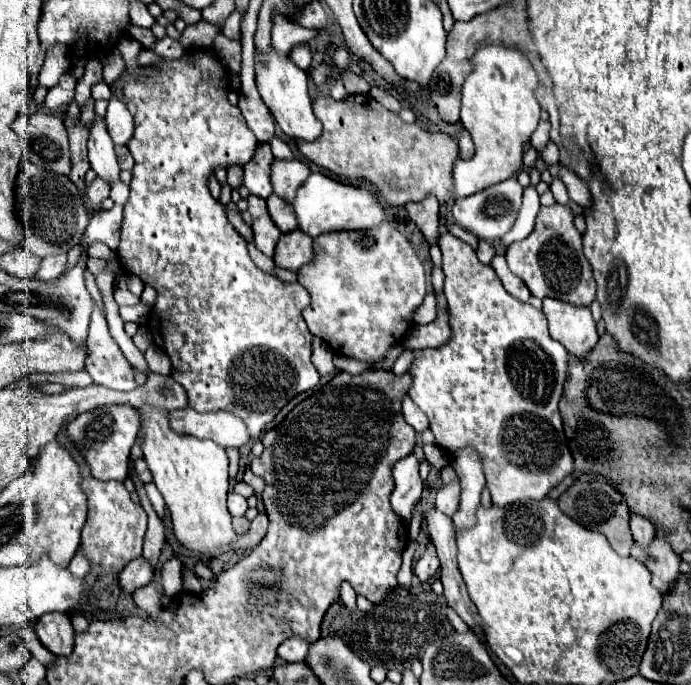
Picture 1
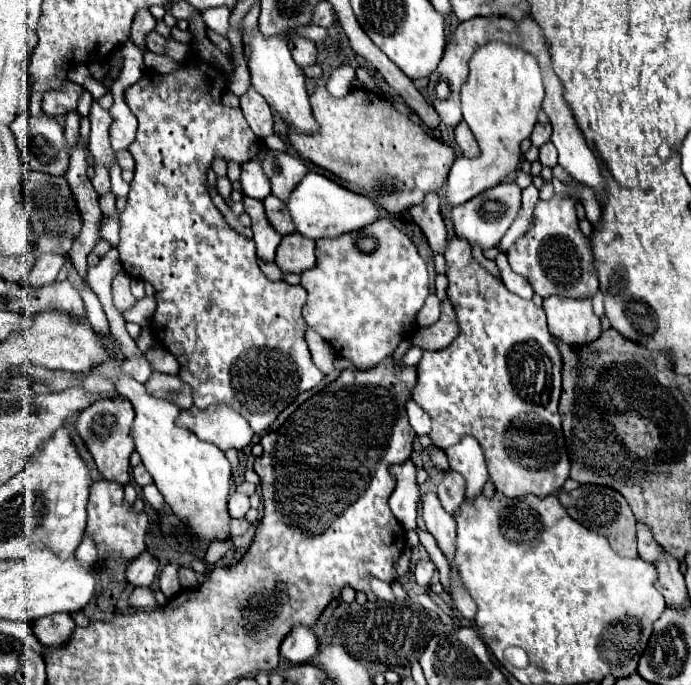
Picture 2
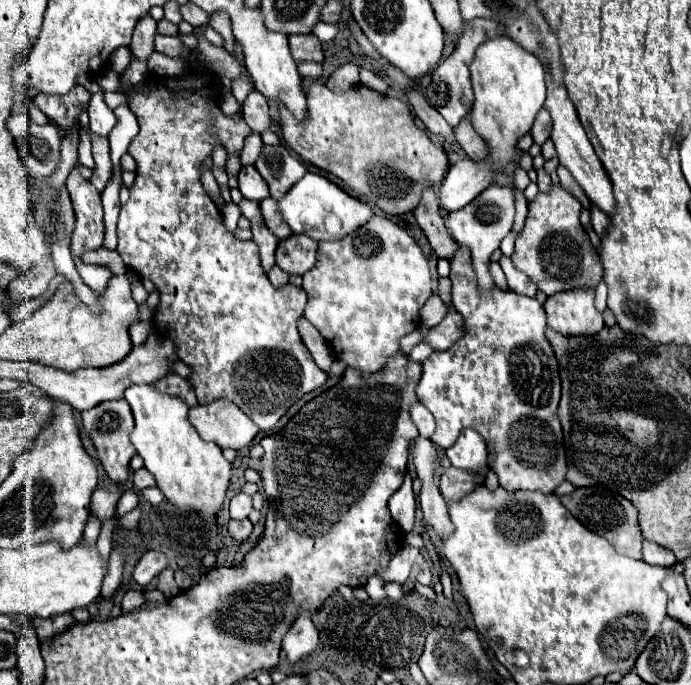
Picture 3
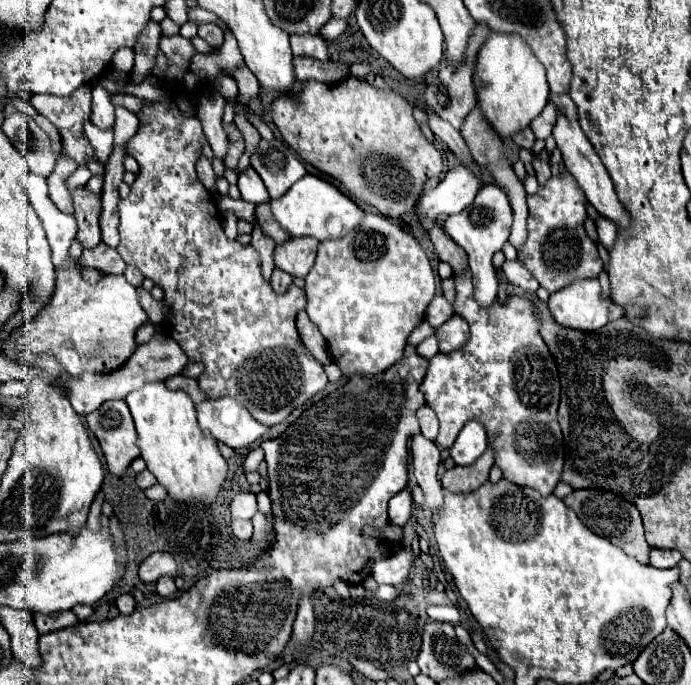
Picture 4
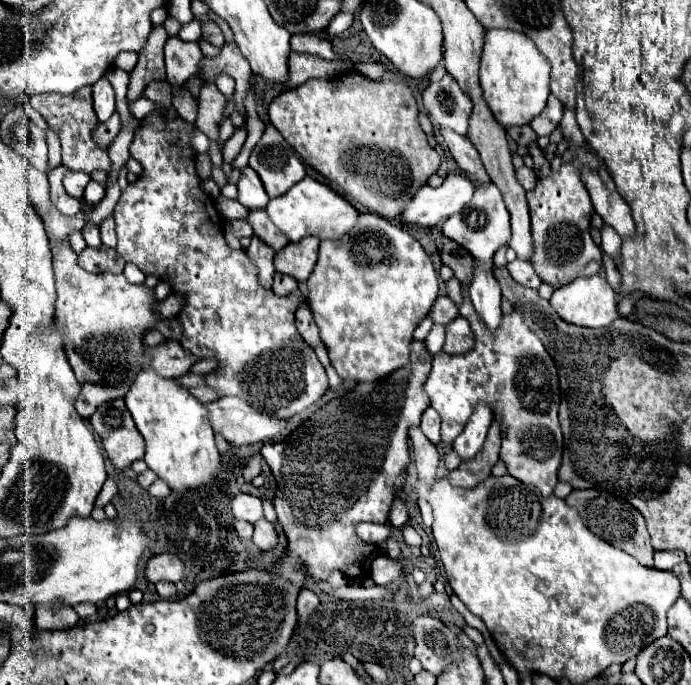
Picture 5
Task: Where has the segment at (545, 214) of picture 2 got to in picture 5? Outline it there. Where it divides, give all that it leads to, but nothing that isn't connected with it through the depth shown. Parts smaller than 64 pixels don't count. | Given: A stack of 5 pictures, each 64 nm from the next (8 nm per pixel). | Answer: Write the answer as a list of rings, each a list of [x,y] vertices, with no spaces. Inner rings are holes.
[[[588,152],[584,156],[578,156],[574,162],[566,162],[562,164],[562,168],[558,172],[552,172],[546,178],[538,178],[536,188],[526,192],[526,200],[530,206],[530,218],[532,218],[532,238],[536,242],[536,256],[532,256],[532,266],[540,272],[542,282],[552,284],[554,288],[560,288],[572,280],[576,280],[578,276],[592,276],[598,274],[600,266],[602,266],[602,250],[592,242],[590,236],[590,218],[592,218],[592,202],[588,196],[588,190],[580,178],[580,170],[586,168],[600,168],[604,162],[600,156],[596,156],[594,152]]]

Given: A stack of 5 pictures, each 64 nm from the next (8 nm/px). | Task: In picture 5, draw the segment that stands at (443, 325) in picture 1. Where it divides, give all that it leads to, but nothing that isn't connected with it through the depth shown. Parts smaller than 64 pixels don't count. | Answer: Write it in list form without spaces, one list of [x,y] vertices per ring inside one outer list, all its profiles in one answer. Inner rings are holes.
[[[458,316],[446,326],[446,344],[444,352],[446,354],[466,354],[474,348],[474,332],[472,326],[466,318]]]

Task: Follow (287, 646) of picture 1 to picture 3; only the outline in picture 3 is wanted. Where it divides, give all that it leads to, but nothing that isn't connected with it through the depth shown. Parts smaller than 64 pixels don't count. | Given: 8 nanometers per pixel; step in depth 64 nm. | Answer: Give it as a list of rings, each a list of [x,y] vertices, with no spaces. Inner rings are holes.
[[[302,612],[288,630],[288,634],[284,636],[282,650],[286,652],[290,662],[296,662],[306,654],[310,654],[316,646],[318,646],[318,630],[312,622],[310,612]]]

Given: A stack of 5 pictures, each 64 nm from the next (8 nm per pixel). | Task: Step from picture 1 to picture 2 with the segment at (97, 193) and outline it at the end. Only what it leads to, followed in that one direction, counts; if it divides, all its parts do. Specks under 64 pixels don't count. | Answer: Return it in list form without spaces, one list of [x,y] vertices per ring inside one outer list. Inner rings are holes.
[[[96,166],[96,174],[92,178],[92,186],[98,194],[104,194],[110,190],[110,176],[108,176],[108,170],[106,168],[100,168]]]

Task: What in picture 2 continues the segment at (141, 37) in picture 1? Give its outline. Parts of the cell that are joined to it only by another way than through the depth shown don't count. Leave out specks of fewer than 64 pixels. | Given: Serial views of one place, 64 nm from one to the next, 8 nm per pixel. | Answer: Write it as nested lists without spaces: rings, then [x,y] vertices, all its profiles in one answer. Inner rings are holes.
[[[150,32],[150,34],[148,34],[148,50],[150,50],[150,52],[166,54],[166,44],[168,44],[168,38],[160,36],[158,32]]]

